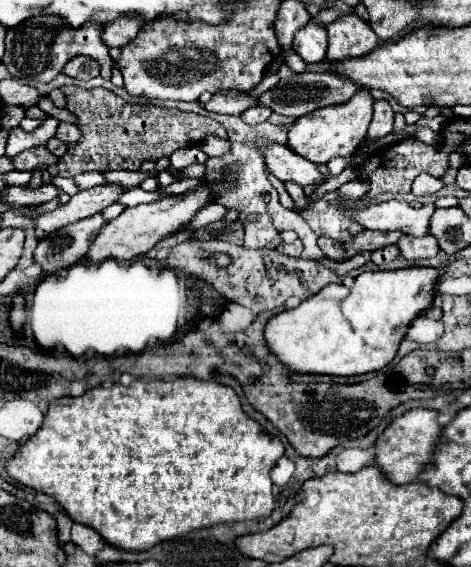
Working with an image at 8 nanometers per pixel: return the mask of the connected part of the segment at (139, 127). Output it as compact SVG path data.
M61 87L61 89L67 97L67 111L77 117L81 139L77 143L69 143L65 155L59 157L55 165L47 167L51 175L73 177L85 171L99 171L99 173L115 169L135 171L149 159L159 161L162 157L170 157L177 149L199 145L209 135L227 139L225 127L211 117L185 113L181 109L169 107L125 103L113 91L101 87L99 89Z

